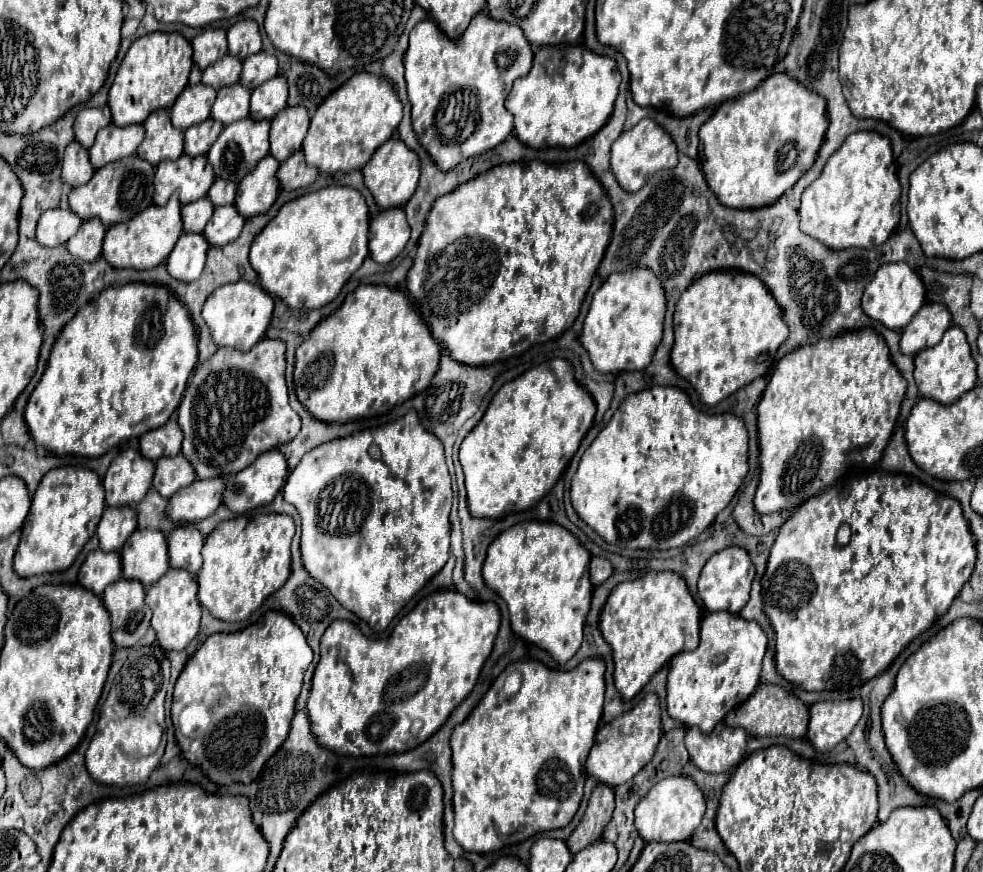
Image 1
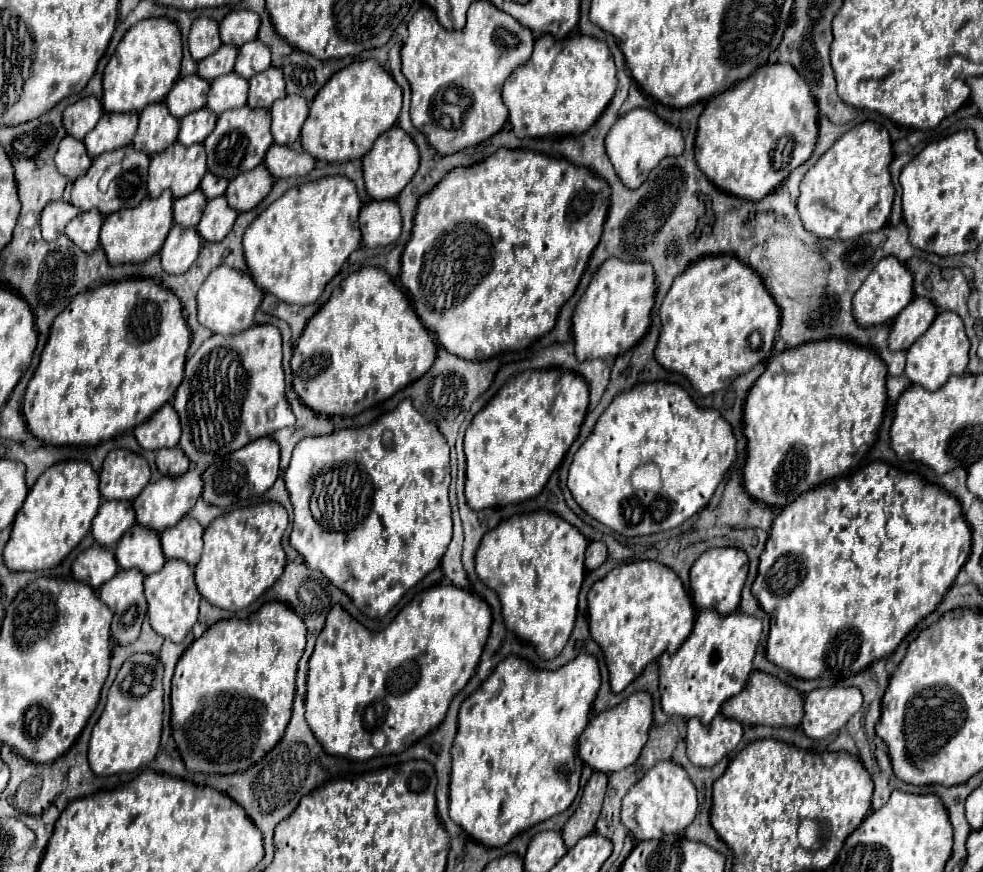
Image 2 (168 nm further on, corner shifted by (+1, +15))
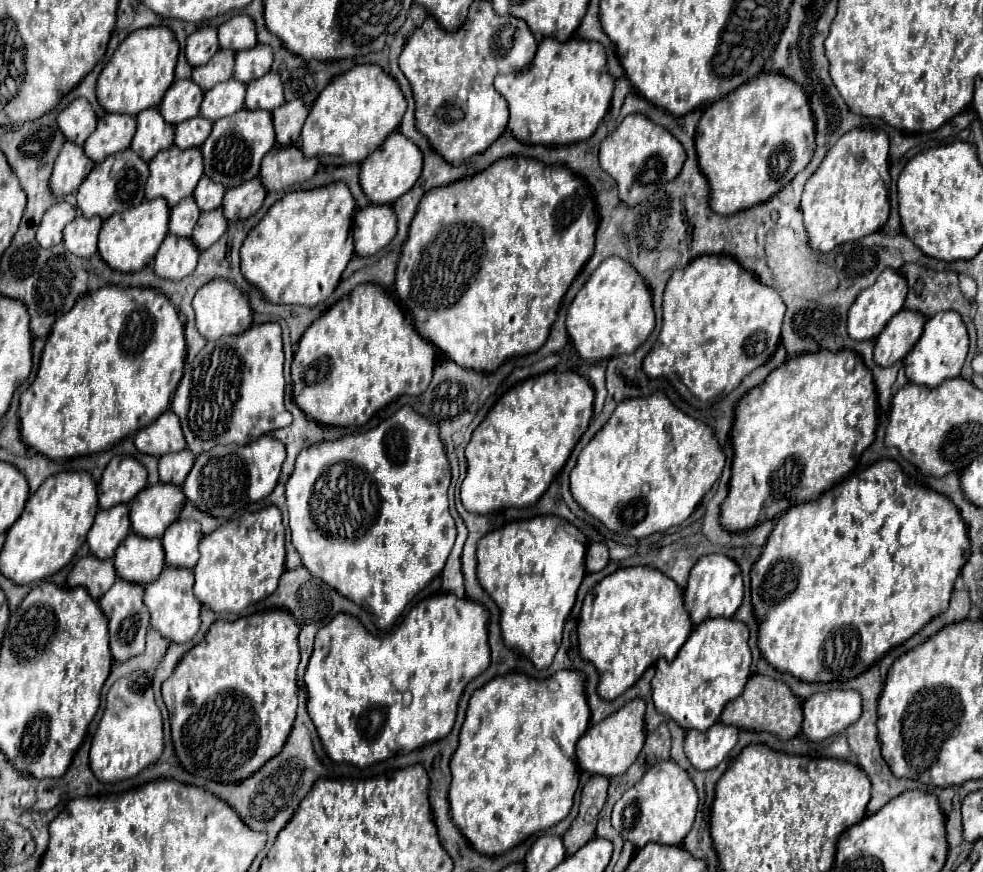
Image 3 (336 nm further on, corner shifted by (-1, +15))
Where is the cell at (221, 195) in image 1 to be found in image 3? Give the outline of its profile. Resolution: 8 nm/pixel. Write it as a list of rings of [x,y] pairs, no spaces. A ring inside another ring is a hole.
[[[203,176],[193,192],[193,198],[197,202],[197,206],[203,210],[203,212],[209,212],[213,208],[219,208],[221,202],[223,202],[223,196],[225,196],[225,188],[221,184],[215,184],[209,176]]]

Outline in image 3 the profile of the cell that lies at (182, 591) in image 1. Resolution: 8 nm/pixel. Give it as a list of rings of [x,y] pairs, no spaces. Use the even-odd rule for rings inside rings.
[[[165,566],[159,580],[145,586],[145,604],[151,612],[151,626],[171,642],[189,642],[199,630],[201,604],[193,594],[193,572],[187,568]]]

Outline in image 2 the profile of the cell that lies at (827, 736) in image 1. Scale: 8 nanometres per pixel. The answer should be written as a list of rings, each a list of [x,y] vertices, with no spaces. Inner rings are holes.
[[[817,688],[805,696],[803,732],[821,740],[849,722],[849,718],[861,708],[859,688]]]

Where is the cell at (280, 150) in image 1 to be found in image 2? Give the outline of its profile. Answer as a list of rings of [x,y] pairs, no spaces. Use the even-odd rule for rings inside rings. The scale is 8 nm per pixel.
[[[285,96],[273,104],[271,130],[277,144],[293,144],[299,140],[307,110],[307,102],[301,100],[301,96]]]

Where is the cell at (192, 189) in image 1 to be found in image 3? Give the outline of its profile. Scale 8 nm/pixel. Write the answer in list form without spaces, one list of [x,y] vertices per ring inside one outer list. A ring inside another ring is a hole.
[[[169,148],[149,162],[149,180],[145,198],[167,198],[169,206],[193,194],[195,184],[203,176],[203,156],[197,148]]]

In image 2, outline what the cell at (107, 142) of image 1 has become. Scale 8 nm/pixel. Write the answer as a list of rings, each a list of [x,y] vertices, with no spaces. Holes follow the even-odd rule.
[[[103,112],[97,126],[85,136],[85,146],[91,158],[97,158],[99,154],[107,150],[117,150],[127,144],[131,144],[135,130],[137,130],[137,114],[109,114]]]

